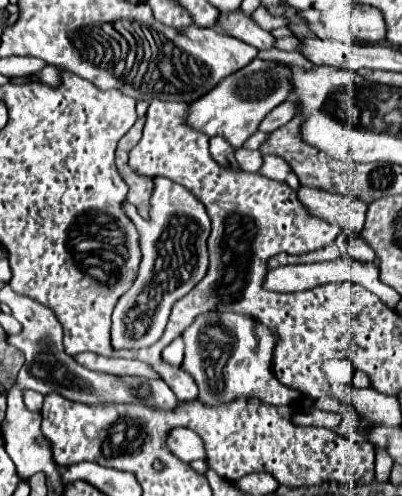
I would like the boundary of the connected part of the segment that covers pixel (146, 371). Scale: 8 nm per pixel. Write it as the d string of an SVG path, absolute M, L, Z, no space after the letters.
M80 353L76 355L76 361L82 363L84 367L100 373L110 373L110 375L140 375L140 377L160 377L148 363L138 361L138 359L120 359L120 357L102 357L96 353Z

